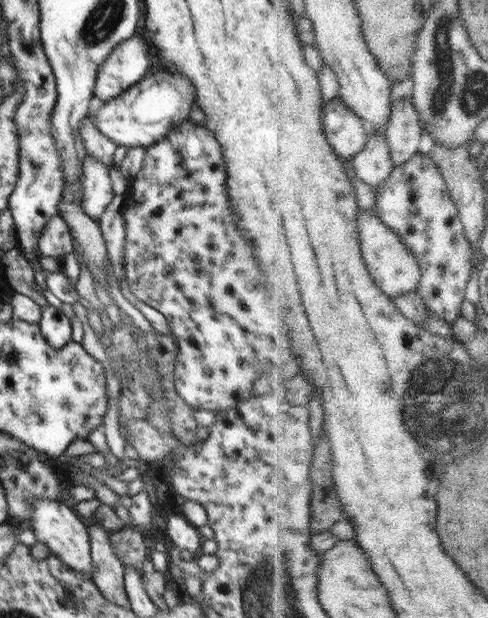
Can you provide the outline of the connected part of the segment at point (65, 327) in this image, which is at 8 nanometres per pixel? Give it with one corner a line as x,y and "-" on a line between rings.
48,304
41,308
39,327
47,341
53,348
63,348
72,341
72,326
66,312

